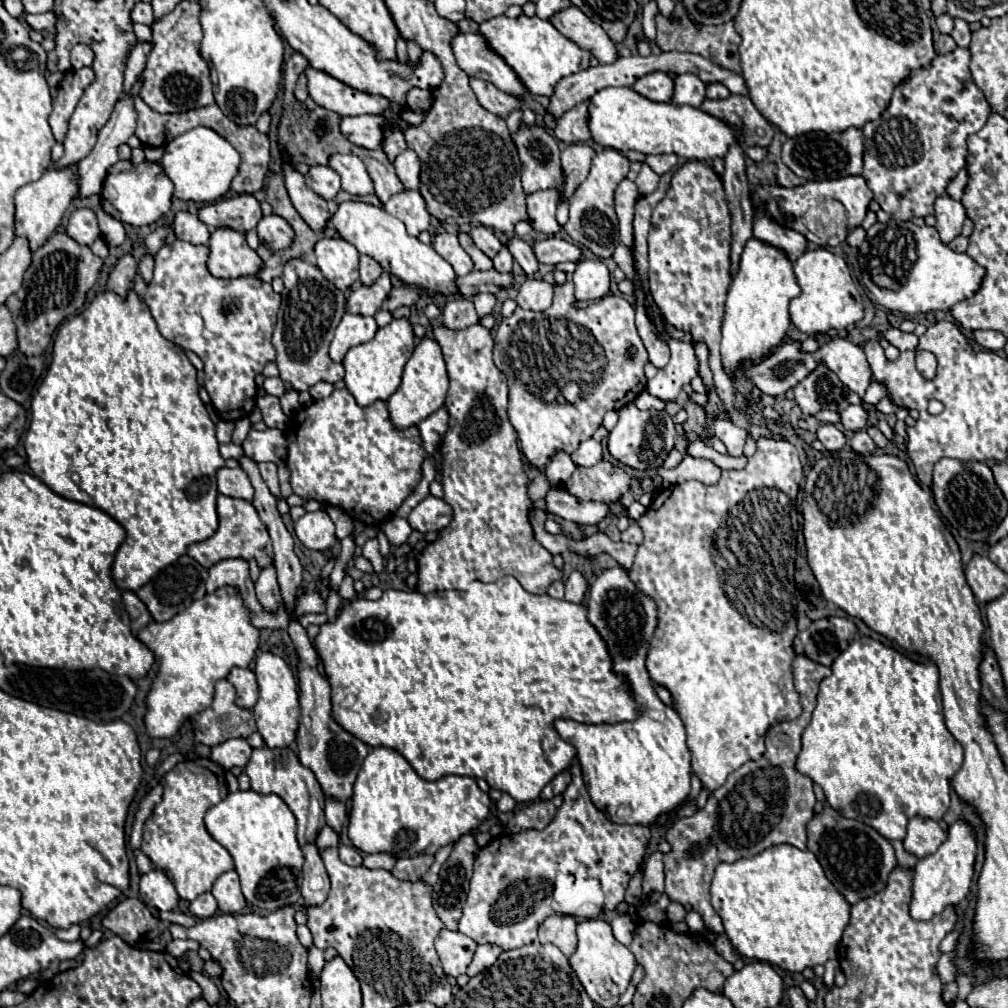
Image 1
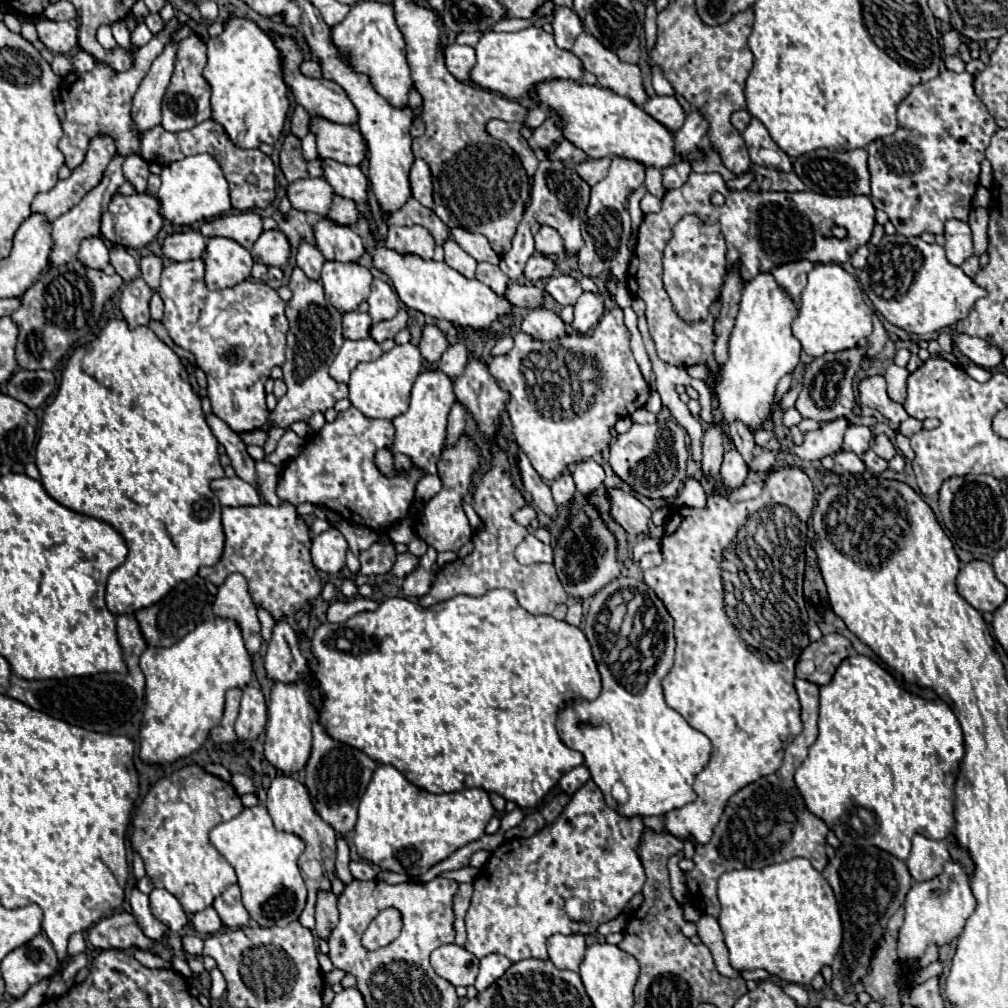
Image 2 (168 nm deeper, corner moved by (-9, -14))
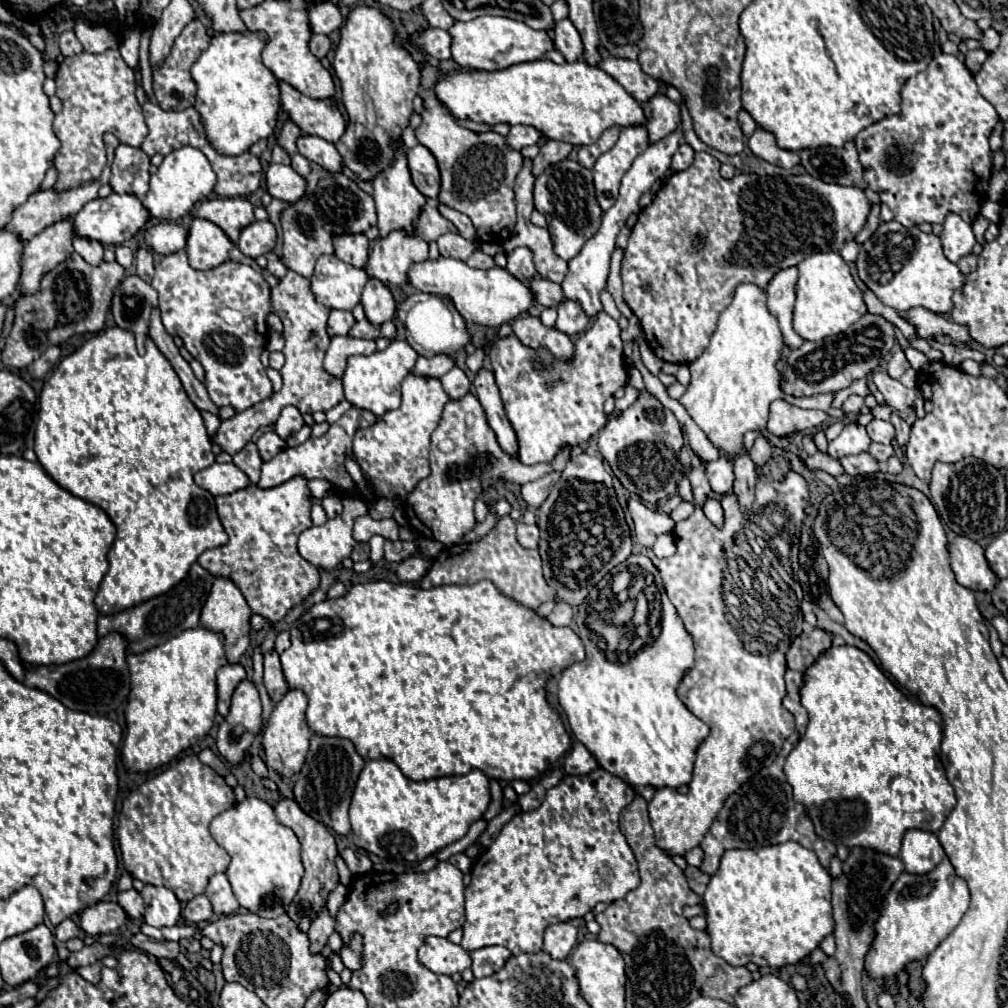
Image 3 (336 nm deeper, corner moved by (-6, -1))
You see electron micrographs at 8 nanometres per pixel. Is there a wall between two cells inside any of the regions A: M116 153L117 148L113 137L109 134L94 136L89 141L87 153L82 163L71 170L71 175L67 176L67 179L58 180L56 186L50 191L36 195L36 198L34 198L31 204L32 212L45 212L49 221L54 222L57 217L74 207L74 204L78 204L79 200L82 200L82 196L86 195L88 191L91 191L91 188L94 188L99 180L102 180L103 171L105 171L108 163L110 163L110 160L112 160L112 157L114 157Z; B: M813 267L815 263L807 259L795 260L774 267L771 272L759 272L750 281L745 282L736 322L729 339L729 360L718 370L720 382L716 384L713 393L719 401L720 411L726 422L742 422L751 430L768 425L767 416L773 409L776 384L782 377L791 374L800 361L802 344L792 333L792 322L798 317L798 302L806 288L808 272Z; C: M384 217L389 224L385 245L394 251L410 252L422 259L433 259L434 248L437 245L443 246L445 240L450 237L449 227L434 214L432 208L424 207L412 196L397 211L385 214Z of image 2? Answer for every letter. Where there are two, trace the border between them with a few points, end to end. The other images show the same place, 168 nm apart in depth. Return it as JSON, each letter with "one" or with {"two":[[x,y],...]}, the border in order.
{"A":"one","B":{"two":[[771,271],[771,275],[797,303]]},"C":{"two":[[389,224],[421,224],[432,235],[437,244]]}}

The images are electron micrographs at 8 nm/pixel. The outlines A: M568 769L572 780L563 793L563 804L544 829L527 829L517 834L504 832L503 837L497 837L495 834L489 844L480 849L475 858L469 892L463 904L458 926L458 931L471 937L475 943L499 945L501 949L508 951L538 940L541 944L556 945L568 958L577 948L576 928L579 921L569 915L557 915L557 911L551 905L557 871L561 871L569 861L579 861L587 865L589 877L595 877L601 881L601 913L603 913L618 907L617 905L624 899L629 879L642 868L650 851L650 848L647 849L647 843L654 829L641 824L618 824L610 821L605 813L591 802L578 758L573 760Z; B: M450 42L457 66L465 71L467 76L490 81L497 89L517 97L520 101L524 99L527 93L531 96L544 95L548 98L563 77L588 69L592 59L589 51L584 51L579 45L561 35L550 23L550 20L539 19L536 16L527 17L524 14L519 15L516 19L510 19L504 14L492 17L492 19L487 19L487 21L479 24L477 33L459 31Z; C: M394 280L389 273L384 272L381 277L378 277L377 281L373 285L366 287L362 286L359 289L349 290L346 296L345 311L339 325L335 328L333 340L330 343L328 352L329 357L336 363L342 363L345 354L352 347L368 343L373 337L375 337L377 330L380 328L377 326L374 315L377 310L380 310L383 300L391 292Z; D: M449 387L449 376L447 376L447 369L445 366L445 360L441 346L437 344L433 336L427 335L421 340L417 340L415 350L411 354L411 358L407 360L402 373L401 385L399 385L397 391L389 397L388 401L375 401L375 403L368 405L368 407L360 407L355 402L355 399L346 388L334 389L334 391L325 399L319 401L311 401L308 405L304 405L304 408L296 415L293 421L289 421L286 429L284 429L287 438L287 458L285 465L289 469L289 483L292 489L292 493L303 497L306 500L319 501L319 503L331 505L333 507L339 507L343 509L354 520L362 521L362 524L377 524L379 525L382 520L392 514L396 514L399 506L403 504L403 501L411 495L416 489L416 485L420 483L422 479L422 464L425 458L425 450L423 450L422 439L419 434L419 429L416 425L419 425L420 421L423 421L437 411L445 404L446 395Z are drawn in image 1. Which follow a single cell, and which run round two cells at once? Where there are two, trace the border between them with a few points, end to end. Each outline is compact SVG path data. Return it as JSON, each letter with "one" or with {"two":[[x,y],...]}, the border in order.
{"A":{"two":[[555,914],[550,915],[539,926],[537,929],[538,939]]},"B":{"two":[[476,33],[513,71],[528,92]]},"C":{"two":[[346,313],[360,314],[373,316]]},"D":{"two":[[386,401],[390,422],[396,428],[402,429],[408,426],[415,426]]}}

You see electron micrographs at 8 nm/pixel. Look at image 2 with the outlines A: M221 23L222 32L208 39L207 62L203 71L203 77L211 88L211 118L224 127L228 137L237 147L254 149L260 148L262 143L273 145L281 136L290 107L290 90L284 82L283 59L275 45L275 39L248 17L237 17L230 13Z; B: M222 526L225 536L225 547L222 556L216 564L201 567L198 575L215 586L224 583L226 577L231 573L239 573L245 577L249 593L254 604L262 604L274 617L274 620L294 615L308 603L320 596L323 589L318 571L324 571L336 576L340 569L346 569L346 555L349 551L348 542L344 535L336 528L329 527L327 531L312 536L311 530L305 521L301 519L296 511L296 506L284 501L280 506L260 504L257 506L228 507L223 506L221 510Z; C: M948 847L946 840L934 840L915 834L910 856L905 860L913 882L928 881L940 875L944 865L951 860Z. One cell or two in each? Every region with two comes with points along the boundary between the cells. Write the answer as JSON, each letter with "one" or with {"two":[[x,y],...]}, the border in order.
{"A":"one","B":{"two":[[312,536],[310,538],[311,563],[318,570]]},"C":"one"}

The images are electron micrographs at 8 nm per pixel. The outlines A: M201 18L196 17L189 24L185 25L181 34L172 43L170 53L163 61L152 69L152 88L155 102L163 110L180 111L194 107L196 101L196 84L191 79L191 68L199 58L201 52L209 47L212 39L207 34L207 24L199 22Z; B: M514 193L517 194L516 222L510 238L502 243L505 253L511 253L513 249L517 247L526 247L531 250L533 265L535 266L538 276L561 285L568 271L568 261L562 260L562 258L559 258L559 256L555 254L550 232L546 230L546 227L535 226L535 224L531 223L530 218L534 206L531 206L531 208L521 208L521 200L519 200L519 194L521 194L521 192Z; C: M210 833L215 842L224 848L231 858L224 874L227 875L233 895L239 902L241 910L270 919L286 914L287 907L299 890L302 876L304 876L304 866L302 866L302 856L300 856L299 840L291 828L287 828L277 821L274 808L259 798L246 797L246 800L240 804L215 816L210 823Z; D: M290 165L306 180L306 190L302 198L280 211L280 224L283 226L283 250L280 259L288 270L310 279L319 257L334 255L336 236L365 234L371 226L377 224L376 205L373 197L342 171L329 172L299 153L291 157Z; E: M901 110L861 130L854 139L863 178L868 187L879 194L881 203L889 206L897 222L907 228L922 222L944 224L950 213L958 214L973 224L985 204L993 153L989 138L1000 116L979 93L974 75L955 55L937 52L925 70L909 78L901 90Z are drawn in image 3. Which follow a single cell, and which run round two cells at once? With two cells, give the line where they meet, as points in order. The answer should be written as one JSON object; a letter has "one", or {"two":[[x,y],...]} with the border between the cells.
{"A":"one","B":"one","C":"one","D":"one","E":"one"}

